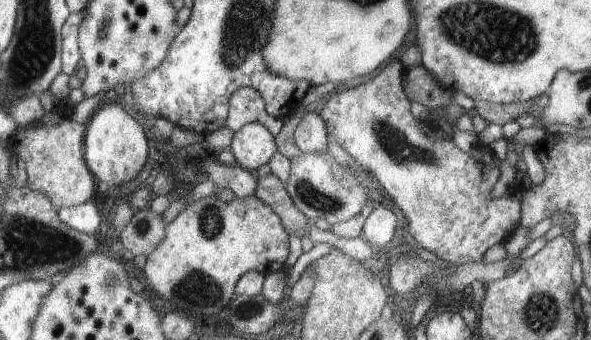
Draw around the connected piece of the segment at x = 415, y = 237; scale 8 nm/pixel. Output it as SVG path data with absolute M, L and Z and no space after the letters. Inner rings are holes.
M398 57L392 58L385 67L382 67L380 72L370 78L366 82L362 82L355 87L350 87L347 90L341 92L334 92L327 95L322 102L321 106L317 109L319 117L325 122L327 128L327 134L334 137L334 140L340 145L340 148L347 152L349 156L374 180L382 186L383 190L388 194L391 202L396 204L401 212L404 214L408 224L403 232L403 236L406 236L406 241L416 244L418 247L423 247L426 250L435 254L438 258L452 263L454 265L461 265L462 263L468 264L472 262L481 262L484 252L488 250L493 244L504 243L504 236L510 232L510 228L518 222L518 216L521 216L521 196L524 192L522 189L512 189L511 187L500 198L490 200L489 192L492 190L492 186L496 182L499 174L498 165L499 160L496 158L490 150L485 146L476 142L473 147L465 153L460 150L451 140L442 139L435 136L435 126L430 119L419 121L414 118L410 113L410 100L405 95L403 88L401 87L401 72L404 70L401 61Z

